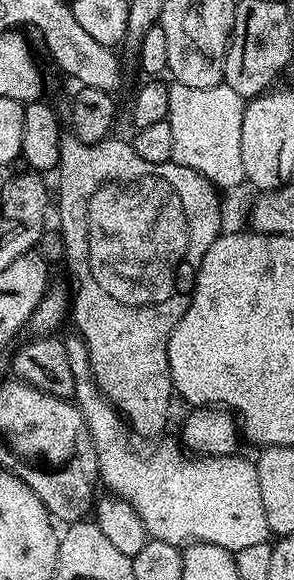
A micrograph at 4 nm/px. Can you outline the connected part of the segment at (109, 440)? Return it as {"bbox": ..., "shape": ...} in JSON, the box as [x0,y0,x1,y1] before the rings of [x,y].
{"bbox":[63,335,271,555],"shape":[[[72,335],[63,346],[69,355],[69,367],[75,372],[73,400],[85,419],[85,427],[89,427],[93,451],[97,451],[100,482],[107,484],[108,494],[120,497],[137,511],[148,538],[178,547],[184,543],[216,545],[233,555],[268,540],[271,528],[265,519],[254,460],[246,461],[240,455],[188,455],[178,440],[168,439],[160,440],[152,453],[142,453],[123,416],[95,385],[87,344]]]}

